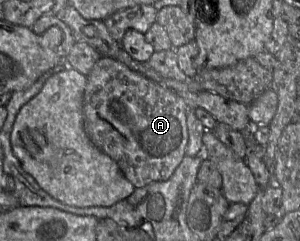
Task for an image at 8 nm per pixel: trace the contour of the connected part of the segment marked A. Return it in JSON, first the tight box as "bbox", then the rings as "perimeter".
{"bbox":[84,57,189,188],"perimeter":[[[100,57],[86,77],[84,129],[92,143],[117,163],[135,188],[168,180],[186,155],[189,141],[185,100],[111,57]]]}

